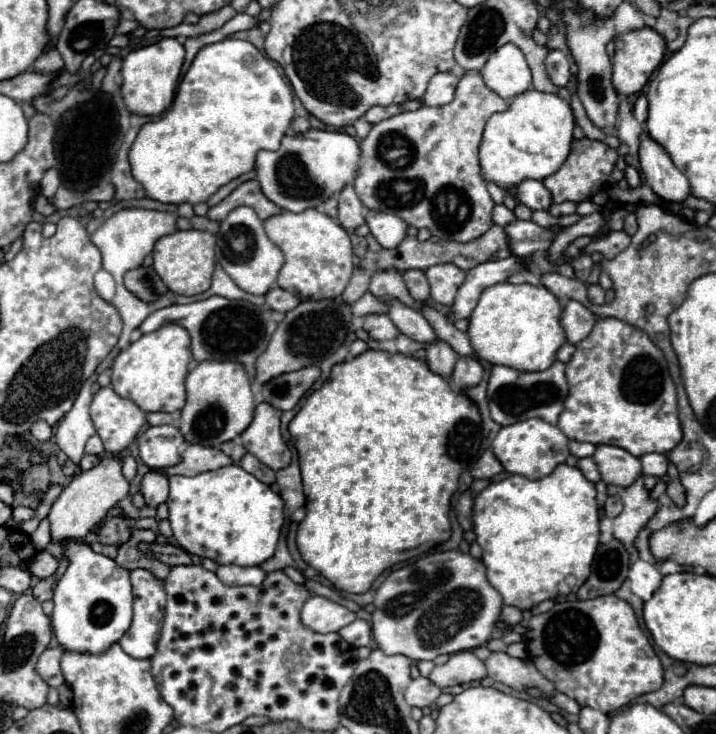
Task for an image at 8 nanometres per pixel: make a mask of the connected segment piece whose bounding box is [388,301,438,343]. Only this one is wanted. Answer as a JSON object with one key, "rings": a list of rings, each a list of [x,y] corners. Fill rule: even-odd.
{"rings":[[[388,301],[390,305],[390,319],[394,321],[394,325],[400,329],[400,333],[408,335],[414,341],[420,343],[430,343],[430,341],[438,341],[438,335],[434,333],[432,325],[426,321],[426,317],[410,307],[406,307],[400,301]]]}

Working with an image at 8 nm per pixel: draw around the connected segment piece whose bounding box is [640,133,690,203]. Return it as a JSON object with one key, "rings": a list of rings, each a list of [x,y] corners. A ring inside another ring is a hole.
{"rings":[[[648,133],[642,135],[640,165],[646,185],[650,185],[660,199],[680,203],[690,195],[686,175],[674,167],[670,155],[656,141],[652,141]]]}

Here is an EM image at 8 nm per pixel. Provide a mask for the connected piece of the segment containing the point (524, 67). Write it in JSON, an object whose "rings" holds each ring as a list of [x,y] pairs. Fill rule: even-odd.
{"rings":[[[506,43],[490,55],[482,77],[486,85],[504,99],[512,99],[532,87],[532,73],[526,57],[514,43]]]}

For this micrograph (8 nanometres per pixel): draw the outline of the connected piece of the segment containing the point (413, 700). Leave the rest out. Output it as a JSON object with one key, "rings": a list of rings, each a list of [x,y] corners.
{"rings":[[[416,677],[410,681],[406,693],[404,693],[404,699],[408,705],[412,707],[430,707],[432,703],[436,703],[438,695],[442,693],[440,687],[436,687],[430,679],[426,677]]]}

